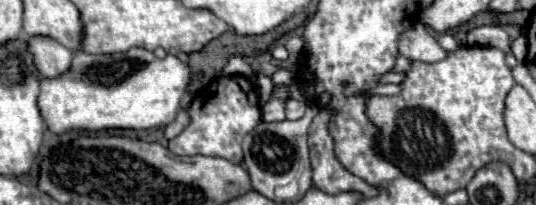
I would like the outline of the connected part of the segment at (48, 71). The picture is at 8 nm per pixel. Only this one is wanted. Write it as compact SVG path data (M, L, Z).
M30 36L26 40L26 44L28 44L28 52L32 54L34 66L38 68L38 72L42 76L54 78L54 76L66 72L66 68L70 68L72 50L58 44L54 38L50 38L50 36Z

